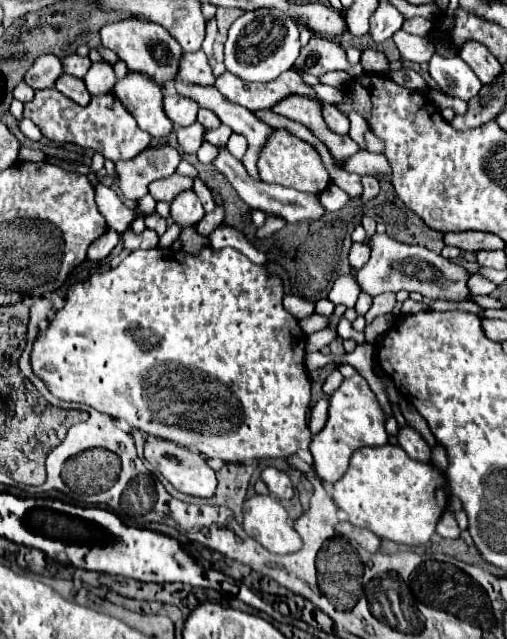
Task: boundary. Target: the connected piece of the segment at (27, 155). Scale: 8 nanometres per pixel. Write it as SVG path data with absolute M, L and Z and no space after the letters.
M21 147L19 151L19 161L43 161L45 153L37 151L37 149L29 149L29 147Z

